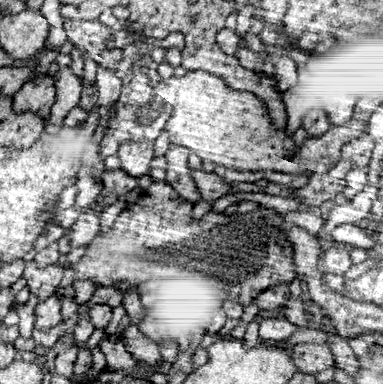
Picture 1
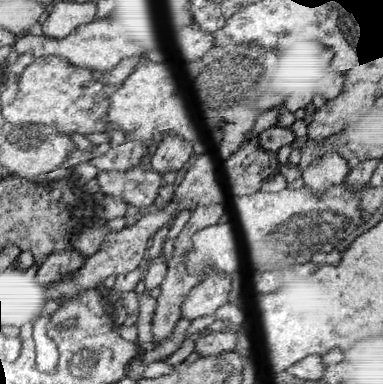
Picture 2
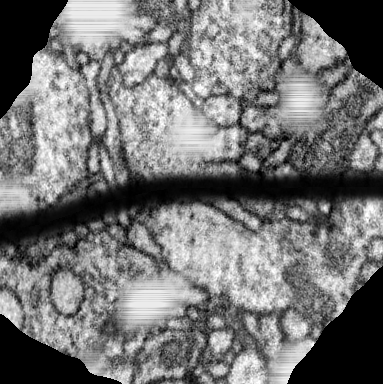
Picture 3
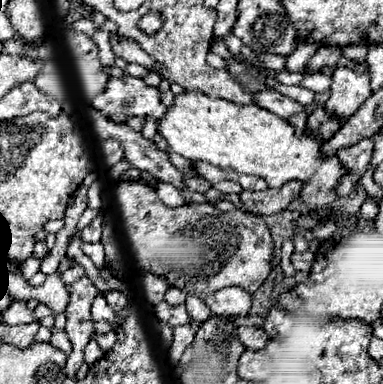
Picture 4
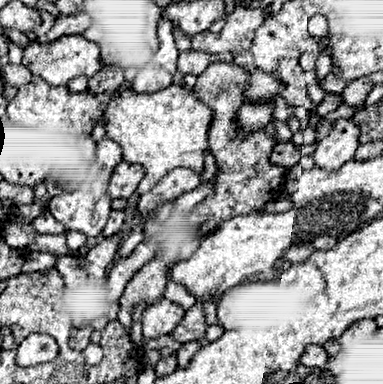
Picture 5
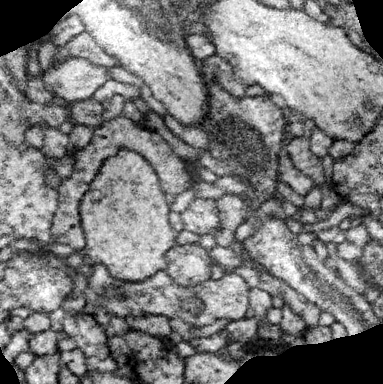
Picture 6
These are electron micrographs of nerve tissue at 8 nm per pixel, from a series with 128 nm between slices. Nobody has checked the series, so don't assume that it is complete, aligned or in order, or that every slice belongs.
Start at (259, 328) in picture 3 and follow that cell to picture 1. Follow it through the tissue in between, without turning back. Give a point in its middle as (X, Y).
(316, 122)

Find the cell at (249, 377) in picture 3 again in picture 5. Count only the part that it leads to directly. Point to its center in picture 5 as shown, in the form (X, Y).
(339, 146)

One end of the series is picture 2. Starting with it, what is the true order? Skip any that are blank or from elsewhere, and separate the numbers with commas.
2, 5, 6, 1, 4, 3

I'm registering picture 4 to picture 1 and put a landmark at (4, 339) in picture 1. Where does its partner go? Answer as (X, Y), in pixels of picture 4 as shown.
(24, 322)

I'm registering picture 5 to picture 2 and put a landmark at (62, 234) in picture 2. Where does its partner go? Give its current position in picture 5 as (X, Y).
(26, 262)

